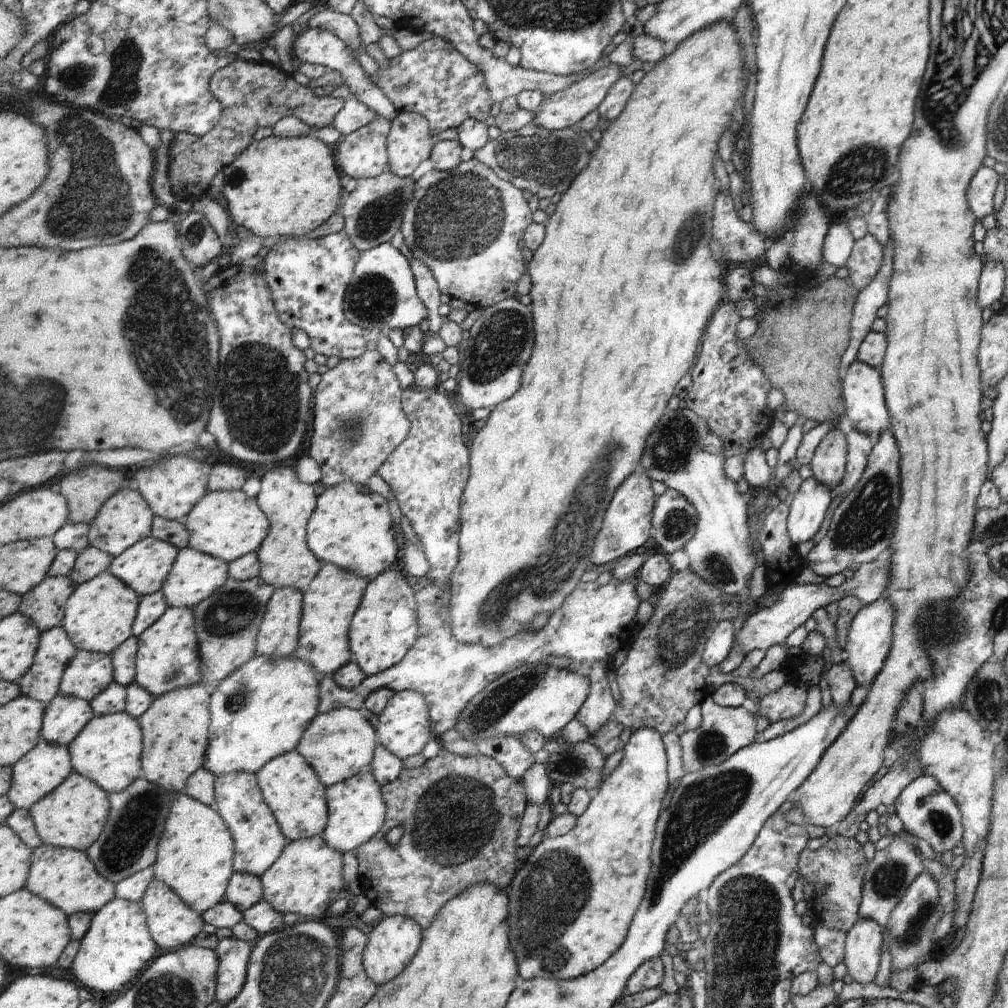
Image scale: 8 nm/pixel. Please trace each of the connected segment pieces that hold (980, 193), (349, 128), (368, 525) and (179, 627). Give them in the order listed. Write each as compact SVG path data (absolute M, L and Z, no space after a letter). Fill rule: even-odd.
M981 166L968 185L966 204L975 219L993 214L993 195L998 181L998 174L992 168Z
M349 96L344 110L341 110L341 113L337 114L332 126L343 137L368 126L375 120L376 116L377 114L369 106L365 106L359 98Z
M345 482L326 488L308 525L309 549L323 564L332 563L370 581L380 577L395 564L399 554L387 502L360 483Z
M170 607L138 640L136 683L154 697L203 683L200 670L200 642L196 634L193 609Z

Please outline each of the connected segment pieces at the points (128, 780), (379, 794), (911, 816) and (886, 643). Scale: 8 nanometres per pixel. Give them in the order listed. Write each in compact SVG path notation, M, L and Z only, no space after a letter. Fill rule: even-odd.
M127 712L96 717L80 733L80 737L69 746L74 770L91 779L100 788L111 793L121 793L138 779L144 778L142 754L144 753L144 732L139 719Z
M370 770L327 788L327 798L329 821L323 838L329 847L341 853L358 849L370 842L380 833L388 817L388 804L384 800L382 786L377 783Z
M920 775L909 782L892 805L894 814L899 818L903 829L913 834L917 840L925 840L937 858L944 853L950 853L961 841L963 829L960 811L949 794L946 794L931 776Z
M883 596L876 602L864 605L855 614L847 632L847 643L843 648L843 662L850 669L854 684L857 687L870 686L883 667L890 646L890 633L893 610Z

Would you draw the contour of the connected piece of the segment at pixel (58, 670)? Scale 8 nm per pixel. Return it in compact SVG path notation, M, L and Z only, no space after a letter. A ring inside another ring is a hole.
M62 627L46 631L40 637L40 648L36 653L36 662L28 674L21 678L17 683L21 688L22 695L28 695L30 698L39 700L45 706L59 695L60 685L63 682L65 670L78 654L76 644L68 636L68 632Z

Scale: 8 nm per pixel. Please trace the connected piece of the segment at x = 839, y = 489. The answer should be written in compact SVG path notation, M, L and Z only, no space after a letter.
M852 429L848 434L845 434L846 441L846 464L842 482L829 491L829 495L835 496L845 495L863 474L866 466L866 459L873 447L873 444L878 440L877 433L862 433L856 429Z

